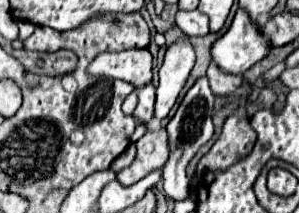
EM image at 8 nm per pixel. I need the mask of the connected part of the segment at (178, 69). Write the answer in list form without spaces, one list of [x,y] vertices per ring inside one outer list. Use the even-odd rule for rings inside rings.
[[[188,39],[176,41],[174,45],[168,47],[164,63],[160,67],[160,83],[156,87],[156,105],[152,121],[154,125],[158,125],[170,113],[192,67],[194,67],[194,49]]]

